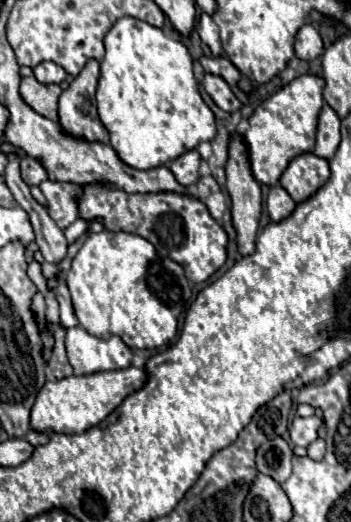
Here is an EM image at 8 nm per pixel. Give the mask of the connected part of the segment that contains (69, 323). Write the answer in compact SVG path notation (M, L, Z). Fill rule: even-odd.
M69 289L68 299L58 299L58 303L60 303L60 325L62 325L64 329L76 327L76 325L78 325L78 319L74 317L74 309L72 309L72 301Z

